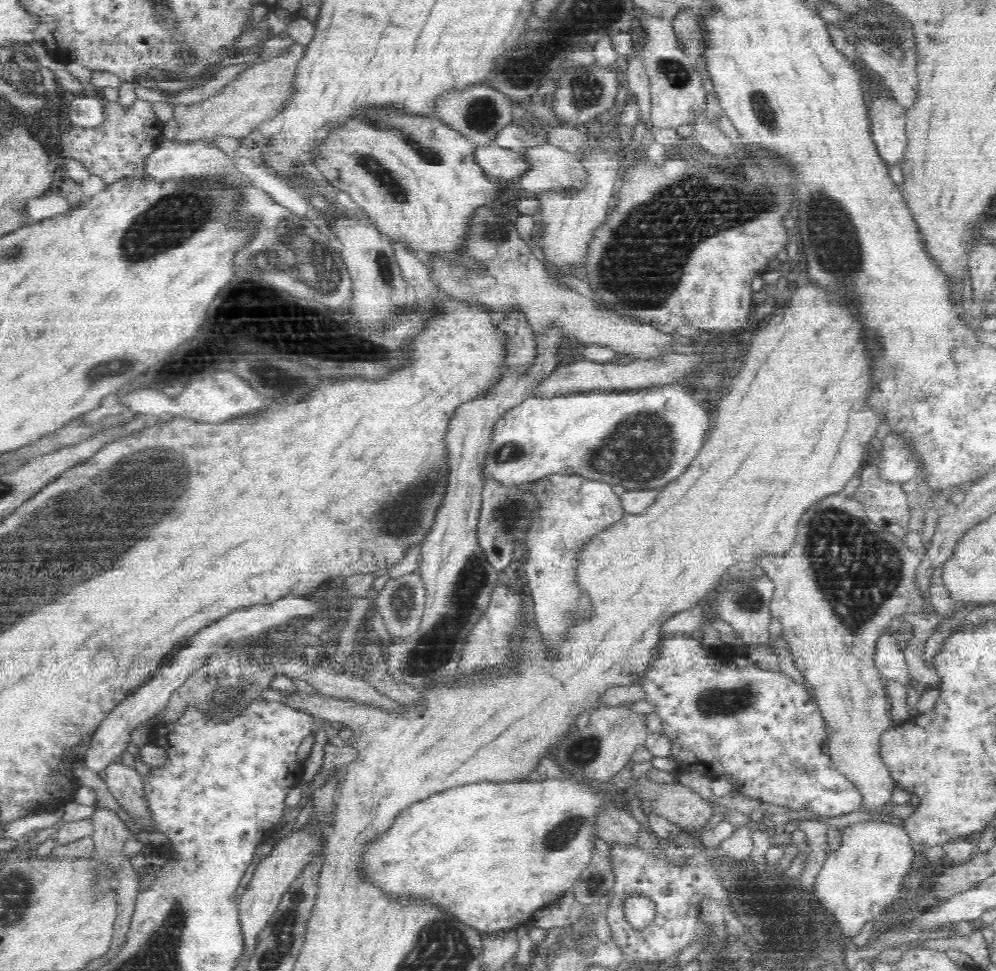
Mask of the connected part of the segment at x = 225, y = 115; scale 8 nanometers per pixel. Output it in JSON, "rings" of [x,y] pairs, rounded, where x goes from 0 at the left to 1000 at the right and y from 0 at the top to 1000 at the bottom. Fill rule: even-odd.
{"rings":[[[296,43],[283,58],[243,73],[222,96],[194,108],[176,107],[171,123],[175,125],[176,140],[171,145],[179,148],[214,146],[221,140],[242,144],[258,135],[260,129],[277,119],[285,101],[291,97],[295,71],[305,54],[305,46]]]}

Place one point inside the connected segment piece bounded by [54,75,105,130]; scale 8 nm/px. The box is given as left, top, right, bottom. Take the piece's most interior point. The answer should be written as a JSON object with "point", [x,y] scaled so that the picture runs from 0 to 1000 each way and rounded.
{"point":[87,115]}

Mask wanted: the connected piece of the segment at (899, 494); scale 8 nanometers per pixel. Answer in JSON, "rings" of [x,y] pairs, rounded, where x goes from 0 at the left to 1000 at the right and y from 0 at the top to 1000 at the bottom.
{"rings":[[[871,477],[865,480],[860,490],[863,501],[858,513],[867,521],[871,533],[885,545],[906,556],[912,550],[915,528],[904,499],[889,498],[882,493],[880,482]]]}

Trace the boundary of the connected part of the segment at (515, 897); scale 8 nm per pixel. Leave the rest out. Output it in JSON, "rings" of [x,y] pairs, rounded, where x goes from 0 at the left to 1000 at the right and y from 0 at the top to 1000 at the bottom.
{"rings":[[[550,802],[548,804],[530,805],[523,803],[501,806],[482,805],[482,807],[458,809],[454,814],[446,814],[446,816],[434,818],[434,820],[422,824],[422,826],[412,828],[408,834],[398,838],[398,842],[392,849],[392,853],[384,861],[376,863],[373,867],[369,867],[365,871],[363,886],[361,886],[361,898],[363,898],[365,906],[371,908],[376,915],[384,917],[392,929],[400,929],[404,933],[418,931],[418,929],[434,931],[440,937],[454,941],[456,946],[462,947],[464,952],[468,952],[468,954],[478,958],[478,961],[484,966],[497,965],[497,962],[518,958],[527,947],[534,945],[537,937],[546,936],[552,929],[562,926],[566,919],[578,908],[582,898],[586,896],[586,892],[590,890],[590,886],[594,882],[594,878],[592,878],[592,865],[597,861],[596,856],[594,856],[596,836],[598,836],[598,832],[602,828],[610,827],[610,825],[604,825],[603,821],[587,808],[588,805],[582,805],[578,802],[567,802],[566,804]]]}

